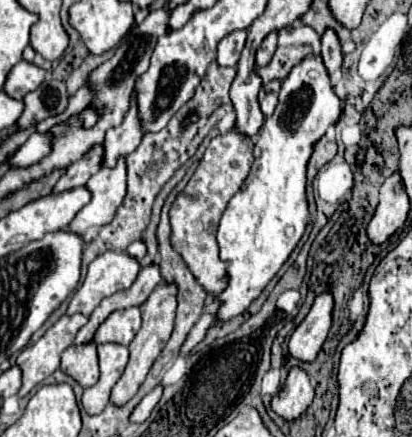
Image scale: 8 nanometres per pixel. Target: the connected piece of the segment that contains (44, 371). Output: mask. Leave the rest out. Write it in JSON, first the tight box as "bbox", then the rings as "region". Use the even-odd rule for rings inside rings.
{"bbox":[16,313,86,397],"region":[[[80,313],[72,317],[64,315],[34,345],[22,349],[16,359],[16,365],[22,371],[22,387],[18,391],[18,397],[30,393],[32,387],[36,387],[40,381],[44,381],[58,369],[62,351],[72,345],[74,335],[84,323],[86,317]]]}

